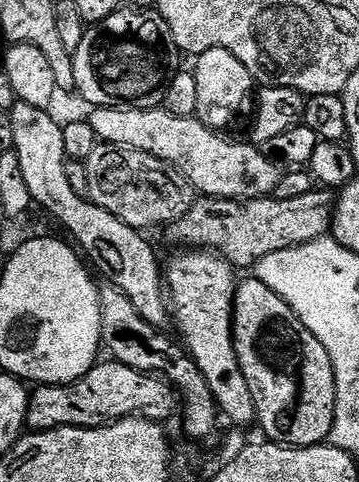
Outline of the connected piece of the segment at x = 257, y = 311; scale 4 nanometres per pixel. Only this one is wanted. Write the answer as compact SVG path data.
M248 277L248 281L240 280L235 287L231 334L235 340L237 363L241 363L241 371L245 371L245 383L249 383L249 391L253 395L258 428L263 428L267 436L264 438L276 445L304 449L324 444L330 438L335 414L335 372L329 351L317 343L317 339L305 327L305 323L297 319L281 295L265 287L258 277Z

